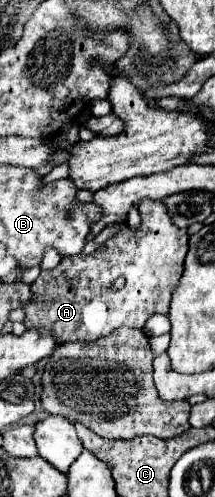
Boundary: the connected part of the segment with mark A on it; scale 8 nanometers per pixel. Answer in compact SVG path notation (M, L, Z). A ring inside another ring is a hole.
M144 199L140 201L138 211L142 217L140 231L122 227L122 231L106 243L108 249L84 257L62 257L56 269L40 273L32 285L34 301L24 307L24 325L28 329L46 327L48 331L54 331L54 339L60 345L66 341L94 341L110 335L118 327L142 329L152 315L168 313L170 295L178 287L184 271L188 235L186 229L172 225L162 201ZM118 277L126 277L126 285L112 291L110 287Z

